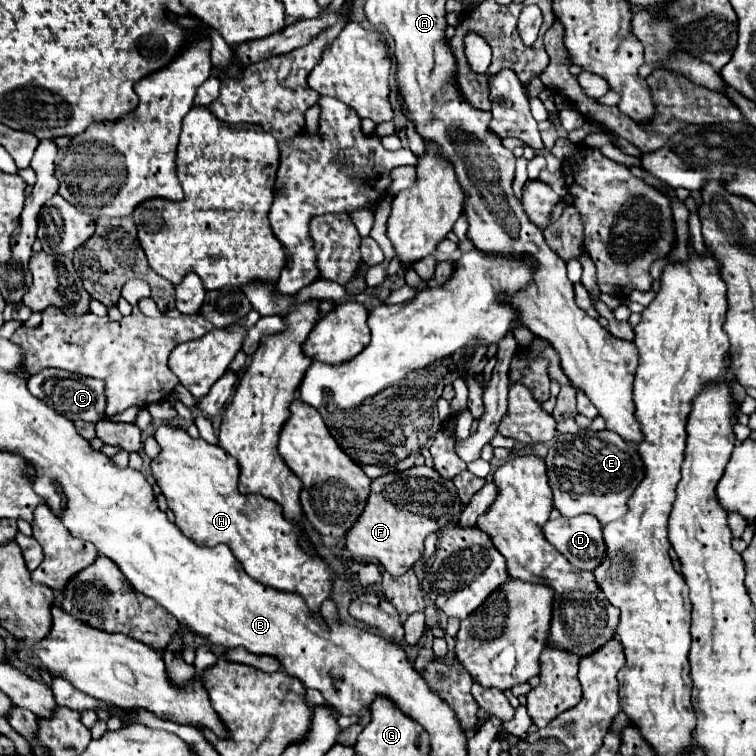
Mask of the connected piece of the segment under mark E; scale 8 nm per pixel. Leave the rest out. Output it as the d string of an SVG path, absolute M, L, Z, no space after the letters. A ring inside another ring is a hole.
M585 431L583 435L557 435L549 447L545 457L549 487L553 491L553 503L561 511L563 517L575 517L581 513L589 513L597 517L603 525L621 519L627 513L627 499L633 495L637 485L641 483L641 475L645 477L645 465L631 443L619 439L619 435L611 431Z

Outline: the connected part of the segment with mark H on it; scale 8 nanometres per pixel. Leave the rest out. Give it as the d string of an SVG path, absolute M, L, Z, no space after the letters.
M161 425L155 439L161 445L161 453L153 459L151 471L163 489L181 533L197 545L227 545L249 577L273 589L303 595L309 609L319 613L321 603L331 597L335 571L317 551L307 553L301 547L301 527L285 519L279 503L255 495L241 495L237 489L239 463L219 445L193 439L187 431L173 425Z

